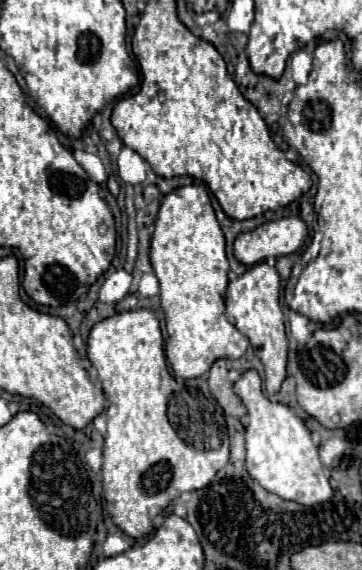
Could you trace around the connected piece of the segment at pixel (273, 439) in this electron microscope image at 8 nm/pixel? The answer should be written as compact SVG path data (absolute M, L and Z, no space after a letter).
M246 370L234 384L234 392L248 408L246 426L246 470L268 492L298 502L302 506L320 504L332 498L332 486L324 474L318 448L300 416L282 402L270 402L262 394L262 382L256 370Z

